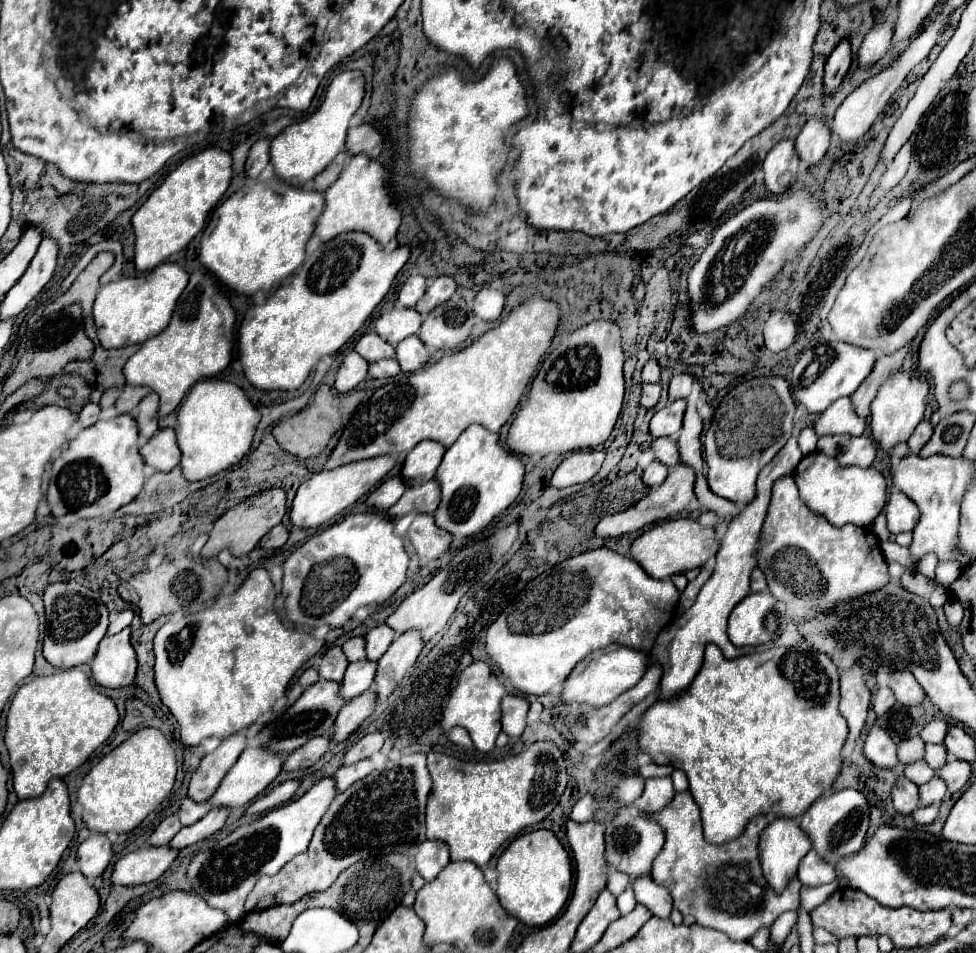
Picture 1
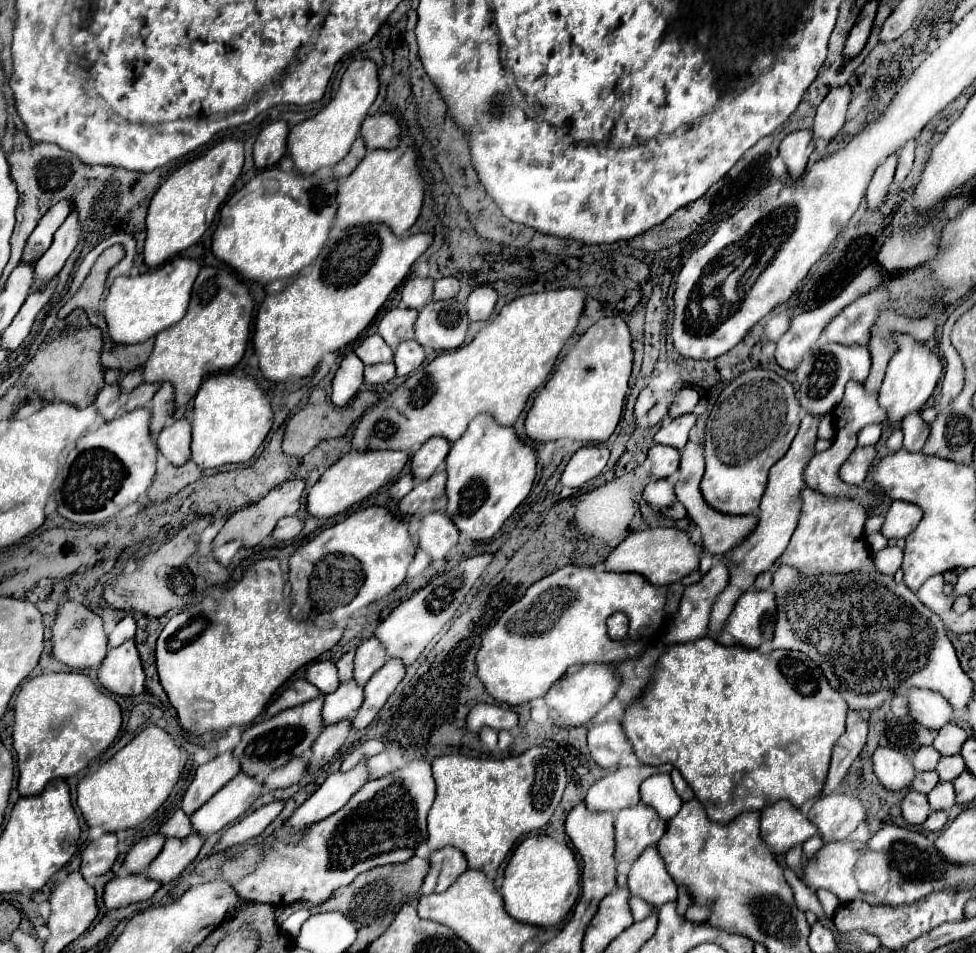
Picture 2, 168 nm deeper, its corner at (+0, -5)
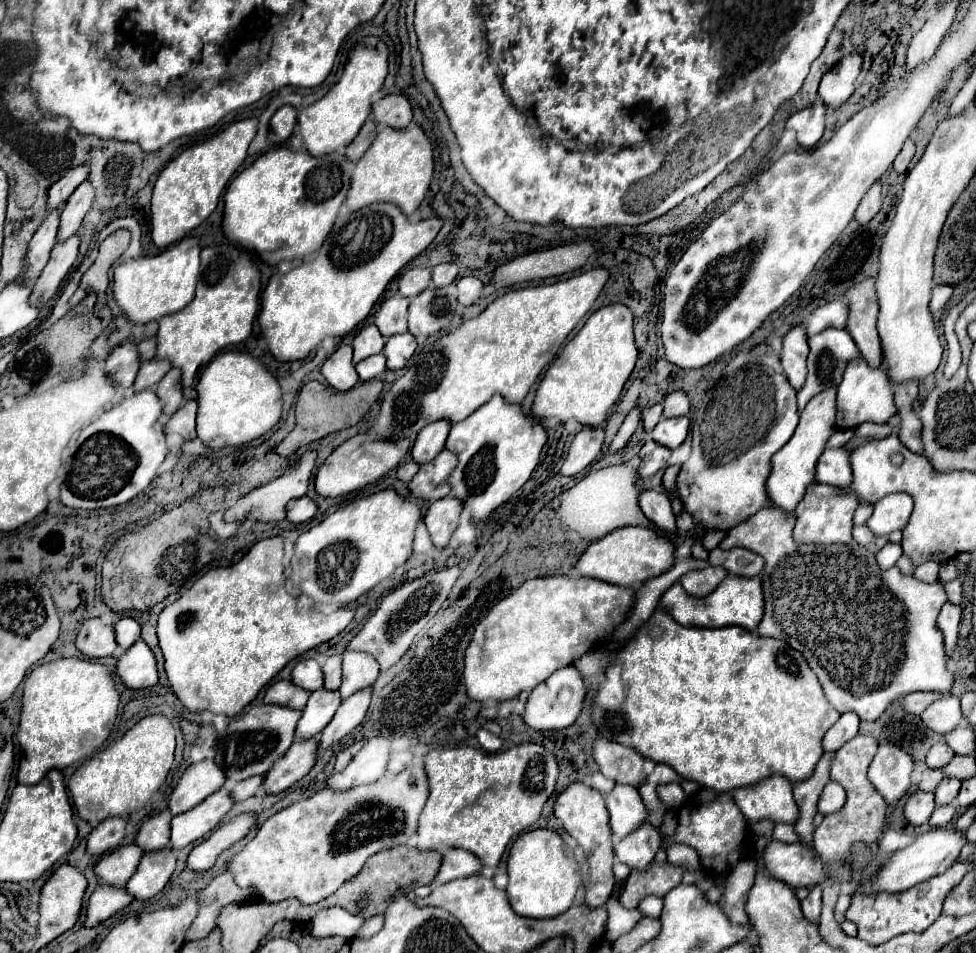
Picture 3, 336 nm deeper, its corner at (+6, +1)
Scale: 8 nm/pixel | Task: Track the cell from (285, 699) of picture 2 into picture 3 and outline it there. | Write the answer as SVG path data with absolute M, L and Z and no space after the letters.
M279 680L267 688L265 704L281 704L295 710L303 710L311 692L295 686L291 680Z

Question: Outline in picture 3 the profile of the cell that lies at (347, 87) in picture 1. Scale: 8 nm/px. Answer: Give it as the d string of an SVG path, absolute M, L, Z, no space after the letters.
M373 38L373 46L357 46L343 68L343 76L329 90L329 94L299 112L297 130L305 142L305 150L311 156L323 156L343 150L357 136L359 128L371 114L371 96L381 90L385 76L387 46L379 38Z

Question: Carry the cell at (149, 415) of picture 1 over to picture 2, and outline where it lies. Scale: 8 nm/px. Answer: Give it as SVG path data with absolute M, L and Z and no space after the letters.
M165 382L157 394L153 396L151 400L151 412L153 412L153 418L151 418L151 436L159 436L159 432L165 428L165 424L169 422L173 410L175 410L175 390L173 390L173 384L171 382Z

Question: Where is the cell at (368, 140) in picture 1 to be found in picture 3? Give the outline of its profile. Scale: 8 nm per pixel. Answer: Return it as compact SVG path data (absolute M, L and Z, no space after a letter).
M389 94L389 96L385 96L385 98L381 98L381 100L377 100L373 104L371 118L375 120L375 124L379 128L389 126L389 128L403 130L411 122L413 110L411 110L411 104L409 104L409 100L405 96Z

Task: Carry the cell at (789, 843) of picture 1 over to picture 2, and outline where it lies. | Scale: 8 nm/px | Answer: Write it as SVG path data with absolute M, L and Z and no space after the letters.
M781 800L761 810L761 838L777 854L787 852L795 844L803 844L813 834L817 834L817 826L791 802Z

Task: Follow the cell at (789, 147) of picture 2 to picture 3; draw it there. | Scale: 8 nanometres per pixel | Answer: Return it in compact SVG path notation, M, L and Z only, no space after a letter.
M817 102L811 108L805 108L805 110L797 112L797 114L793 114L787 120L785 130L793 130L795 132L797 144L801 148L811 148L823 136L825 114L827 114L827 108L823 108L823 104Z

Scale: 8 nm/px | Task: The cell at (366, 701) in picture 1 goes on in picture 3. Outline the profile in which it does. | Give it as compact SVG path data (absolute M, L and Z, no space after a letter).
M315 738L295 740L287 750L287 756L283 756L283 760L277 760L275 768L265 774L267 784L263 784L263 790L269 794L279 794L301 780L313 768L317 760L317 748L319 742Z

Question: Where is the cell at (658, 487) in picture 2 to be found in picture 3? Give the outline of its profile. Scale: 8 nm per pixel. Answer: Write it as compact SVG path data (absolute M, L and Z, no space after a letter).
M643 490L639 496L639 506L643 514L657 524L661 530L675 532L675 514L671 508L671 500L665 492L659 490Z

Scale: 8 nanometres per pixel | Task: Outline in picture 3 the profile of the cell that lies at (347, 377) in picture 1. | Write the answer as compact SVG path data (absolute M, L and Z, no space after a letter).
M343 344L321 366L321 374L325 376L325 380L331 384L331 388L339 392L351 390L357 384L357 372L351 362L351 356L353 356L353 348Z

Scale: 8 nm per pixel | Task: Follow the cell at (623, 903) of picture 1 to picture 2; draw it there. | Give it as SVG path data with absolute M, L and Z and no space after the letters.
M633 896L633 898L631 898L631 912L633 912L633 918L635 918L635 920L645 920L649 914L655 914L657 910L653 910L653 908L649 906L649 902Z

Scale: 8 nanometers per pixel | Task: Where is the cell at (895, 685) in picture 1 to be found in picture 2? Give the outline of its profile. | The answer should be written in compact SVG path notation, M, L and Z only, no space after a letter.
M909 690L911 716L929 730L941 730L953 718L951 704L937 692L931 690Z

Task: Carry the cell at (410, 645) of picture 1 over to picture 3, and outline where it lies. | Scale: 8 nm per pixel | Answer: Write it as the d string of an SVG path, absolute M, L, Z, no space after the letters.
M371 686L363 688L361 692L355 692L353 696L349 696L349 700L345 700L339 706L339 710L333 716L333 720L321 732L319 750L329 748L337 740L341 740L345 734L349 734L365 718L369 702L371 702Z

